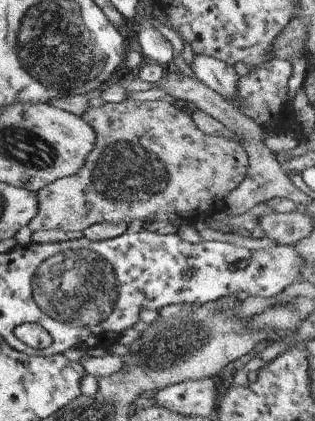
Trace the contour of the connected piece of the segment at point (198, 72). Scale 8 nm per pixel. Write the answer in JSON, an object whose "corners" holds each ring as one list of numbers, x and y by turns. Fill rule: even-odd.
{"corners":[[194,55,190,70,201,84,216,92,221,98,230,101,237,108,235,100,235,87,237,86,236,72,232,65,205,55]]}

